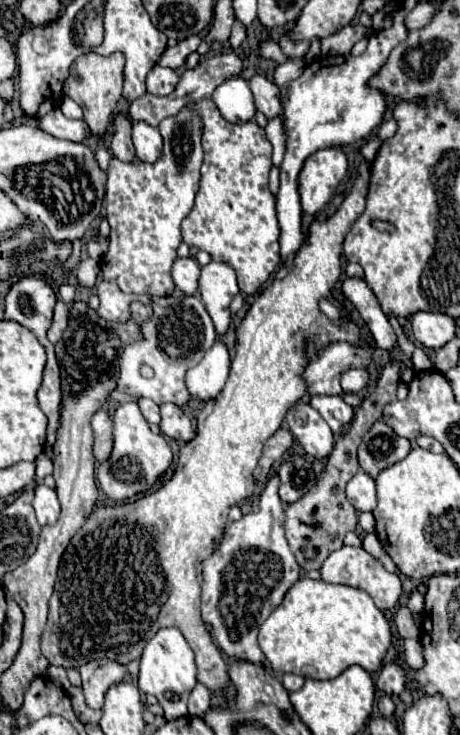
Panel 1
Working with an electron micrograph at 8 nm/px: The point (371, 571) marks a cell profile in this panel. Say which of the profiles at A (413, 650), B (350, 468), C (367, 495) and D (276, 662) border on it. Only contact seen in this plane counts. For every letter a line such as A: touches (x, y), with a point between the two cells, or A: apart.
A: apart
B: touches (329, 554)
C: apart
D: touches (357, 588)

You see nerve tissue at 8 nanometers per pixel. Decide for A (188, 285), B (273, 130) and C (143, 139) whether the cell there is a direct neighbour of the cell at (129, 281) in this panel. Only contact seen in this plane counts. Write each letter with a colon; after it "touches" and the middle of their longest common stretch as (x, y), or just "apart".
A: touches (172, 275)
B: apart
C: touches (161, 149)

